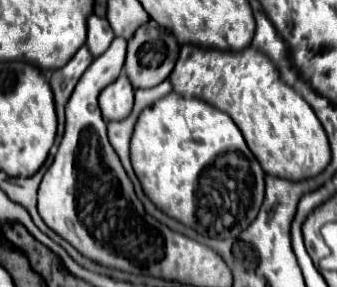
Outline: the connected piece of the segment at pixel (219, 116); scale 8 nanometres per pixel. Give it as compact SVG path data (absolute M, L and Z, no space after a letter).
M171 93L143 109L131 139L131 165L145 195L157 209L207 237L237 239L251 225L263 203L265 173L251 155L239 127L227 113L195 97Z

